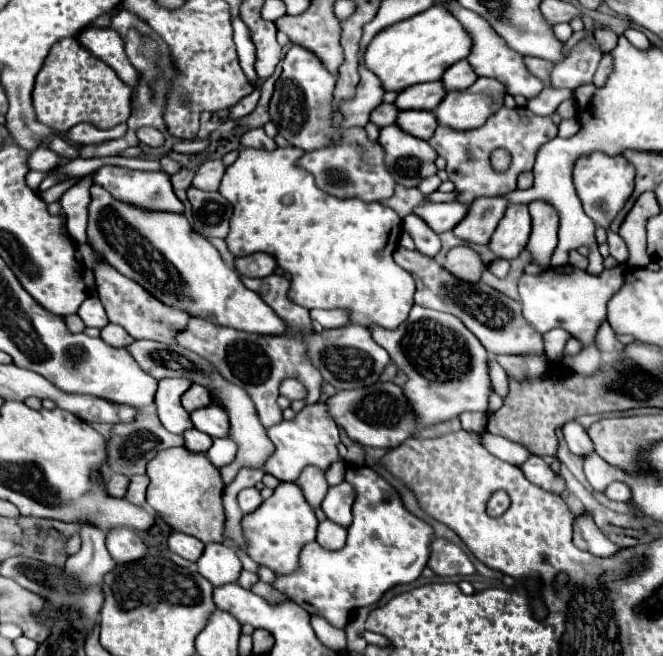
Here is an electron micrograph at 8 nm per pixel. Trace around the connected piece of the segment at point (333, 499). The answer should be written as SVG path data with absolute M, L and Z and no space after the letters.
M342 482L338 486L330 486L324 502L322 502L322 510L326 512L328 518L332 518L334 522L340 522L340 526L350 526L352 524L352 504L354 504L354 488L348 482Z

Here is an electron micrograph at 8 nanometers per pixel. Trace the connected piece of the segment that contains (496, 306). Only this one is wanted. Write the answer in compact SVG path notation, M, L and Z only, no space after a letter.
M398 248L394 252L398 266L408 270L416 280L414 302L424 308L454 314L464 322L464 326L482 342L490 354L538 354L542 348L542 334L538 334L522 316L522 304L504 296L502 292L490 288L488 284L464 282L442 268L434 258L420 254L418 250Z

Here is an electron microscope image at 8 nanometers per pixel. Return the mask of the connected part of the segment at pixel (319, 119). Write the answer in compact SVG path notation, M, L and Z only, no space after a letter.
M292 46L288 50L282 68L282 76L270 100L270 118L276 124L278 132L288 140L288 144L306 152L330 146L334 140L330 102L336 78L324 68L324 64L312 52L308 52L302 46Z

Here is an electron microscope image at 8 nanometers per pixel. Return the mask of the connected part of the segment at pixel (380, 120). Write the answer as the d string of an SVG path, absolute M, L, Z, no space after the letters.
M380 104L380 106L372 112L370 120L372 120L374 124L378 124L380 128L384 128L384 126L388 126L388 124L394 124L394 122L396 122L398 112L400 112L400 110L396 108L396 104Z

